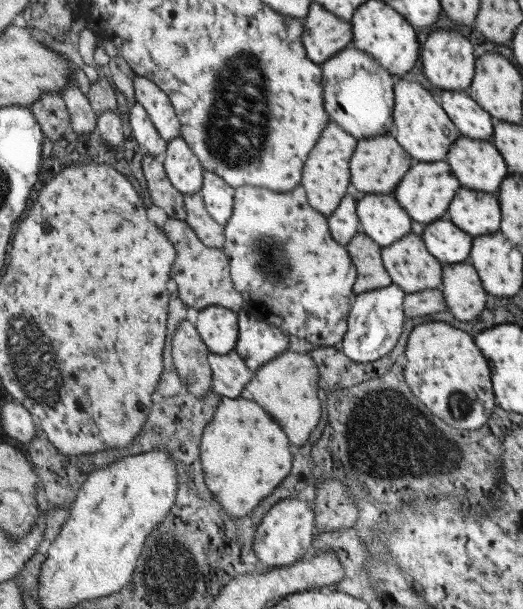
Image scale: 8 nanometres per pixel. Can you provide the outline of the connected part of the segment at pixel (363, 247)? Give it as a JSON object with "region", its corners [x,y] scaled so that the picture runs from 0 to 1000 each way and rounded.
{"region":[[[688,379],[660,404],[683,442],[677,483],[698,481],[748,468],[748,455],[728,425],[728,404]]]}

